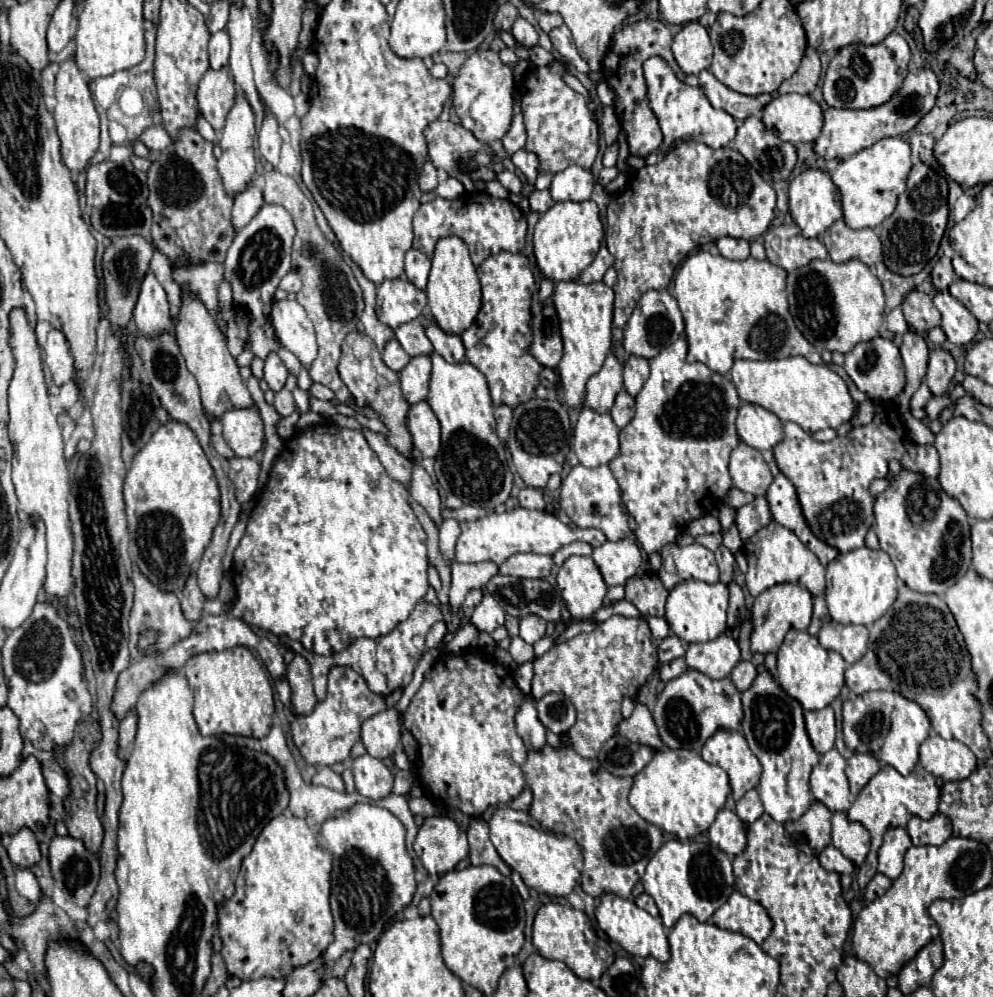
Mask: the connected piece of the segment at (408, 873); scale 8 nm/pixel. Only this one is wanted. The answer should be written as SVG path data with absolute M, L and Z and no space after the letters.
M355 803L351 809L329 817L323 823L319 843L333 855L331 913L335 919L335 939L323 953L323 961L325 965L329 965L335 963L345 951L355 949L361 943L375 941L391 923L391 919L399 911L403 911L403 907L411 901L417 883L413 877L413 861L405 849L405 829L395 815L387 813L387 809L381 809L371 803Z

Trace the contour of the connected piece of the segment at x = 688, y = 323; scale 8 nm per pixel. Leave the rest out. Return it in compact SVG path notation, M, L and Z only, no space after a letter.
M695 251L685 259L681 269L675 275L675 299L685 319L685 335L687 335L687 361L701 361L711 371L725 375L735 357L741 359L783 359L791 355L801 355L809 363L823 363L819 351L799 333L793 323L793 317L787 307L785 293L785 277L787 273L769 261L757 261L753 257L745 261L725 259L721 255L711 255L709 251Z

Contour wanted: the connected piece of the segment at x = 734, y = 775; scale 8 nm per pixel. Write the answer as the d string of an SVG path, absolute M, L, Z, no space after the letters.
M721 729L705 743L701 757L711 765L719 765L729 775L731 795L735 801L759 785L759 759L751 753L741 733L729 733Z

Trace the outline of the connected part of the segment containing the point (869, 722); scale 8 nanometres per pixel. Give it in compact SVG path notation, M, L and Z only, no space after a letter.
M867 691L843 701L843 739L853 753L869 753L877 761L895 767L901 775L909 775L919 759L919 745L931 729L929 717L915 703L897 691Z

